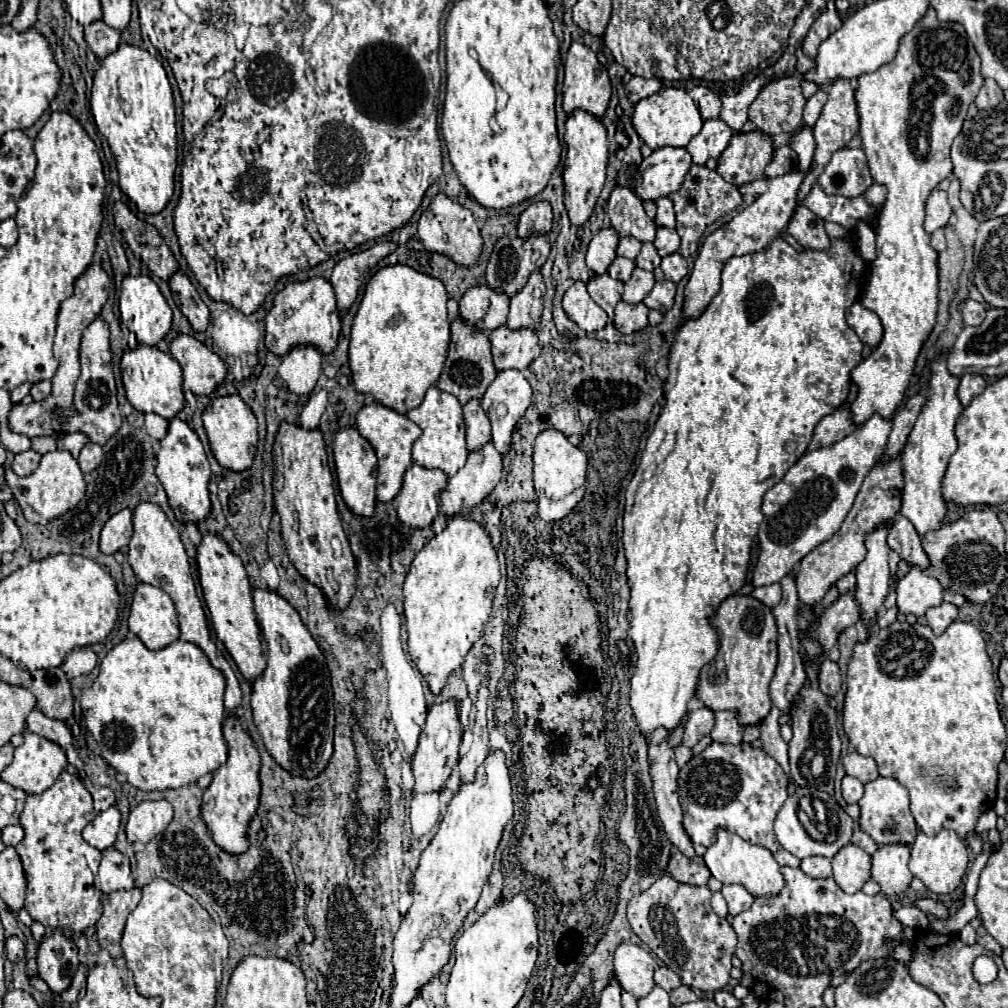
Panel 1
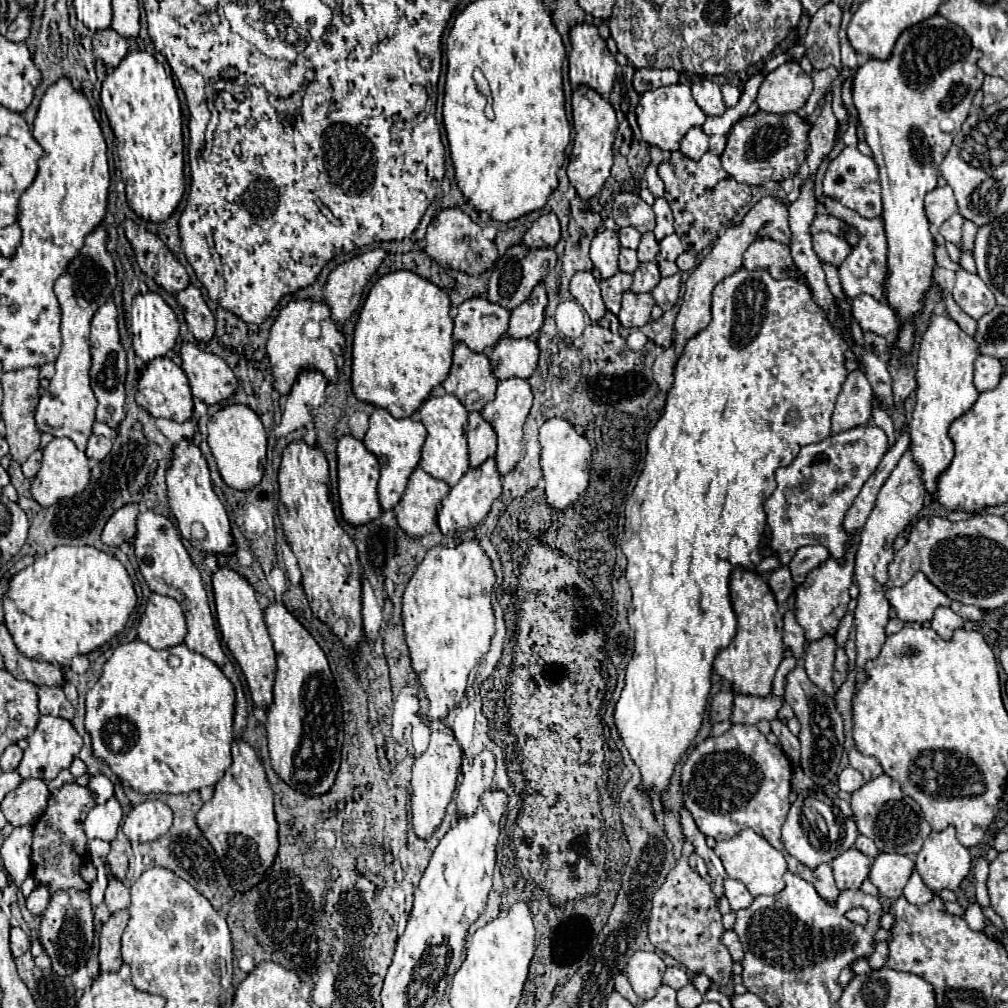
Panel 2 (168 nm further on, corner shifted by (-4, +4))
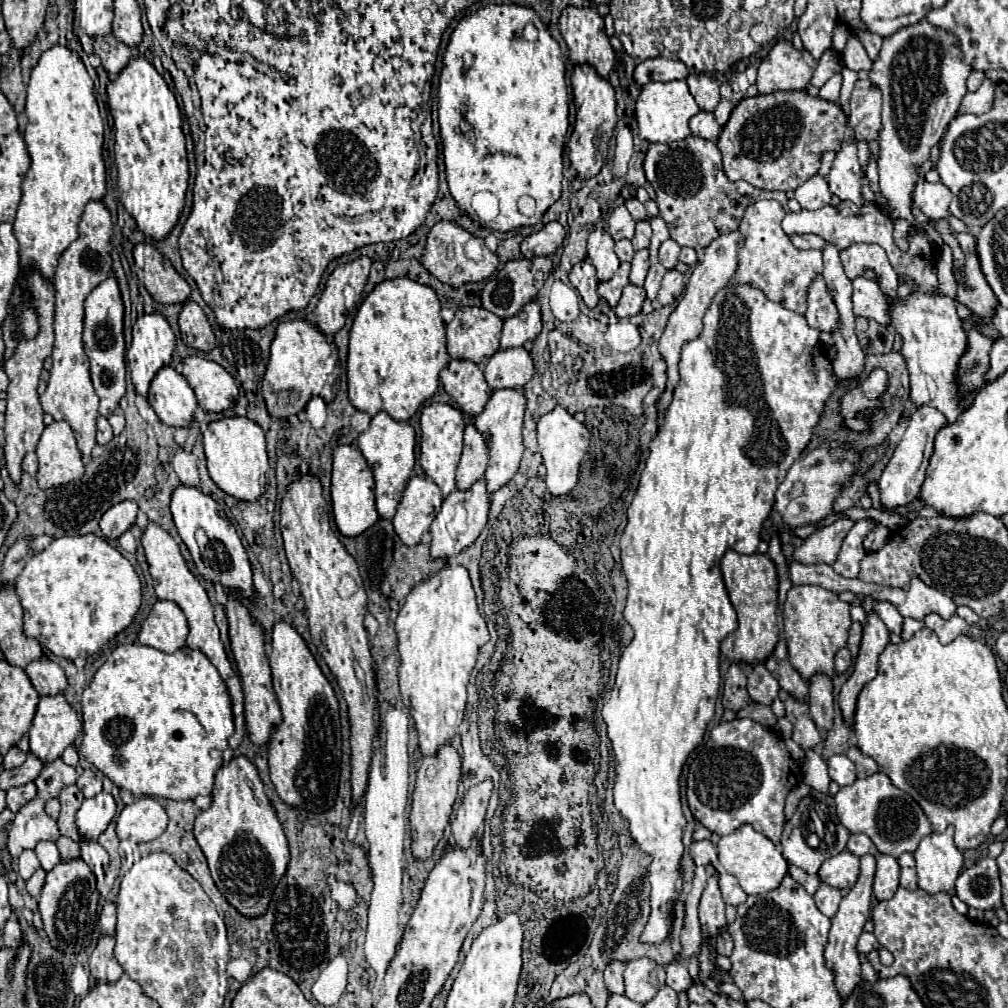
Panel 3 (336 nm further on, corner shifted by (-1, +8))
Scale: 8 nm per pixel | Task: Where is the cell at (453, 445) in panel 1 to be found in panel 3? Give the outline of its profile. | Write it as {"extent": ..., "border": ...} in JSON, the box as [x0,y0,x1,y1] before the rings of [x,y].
{"extent":[420,404,464,498],"border":[[[430,404],[420,412],[420,466],[426,476],[438,484],[442,496],[446,498],[452,490],[456,490],[456,468],[462,454],[462,434],[464,434],[464,418],[462,412],[450,404]]]}

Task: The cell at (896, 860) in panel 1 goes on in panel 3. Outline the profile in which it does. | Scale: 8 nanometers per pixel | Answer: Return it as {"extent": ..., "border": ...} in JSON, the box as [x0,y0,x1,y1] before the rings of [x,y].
{"extent":[874,854,898,900],"border":[[[878,854],[878,868],[876,868],[876,878],[874,878],[874,896],[876,900],[890,900],[894,892],[898,890],[898,860],[886,854]]]}

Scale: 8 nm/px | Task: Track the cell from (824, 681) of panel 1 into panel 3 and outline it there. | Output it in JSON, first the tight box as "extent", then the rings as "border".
{"extent":[834,648,852,674],"border":[[[842,648],[842,650],[838,650],[838,654],[836,654],[836,658],[834,658],[834,664],[836,664],[836,674],[842,674],[842,672],[846,672],[846,670],[850,668],[850,664],[852,664],[850,650],[848,650],[848,648]]]}

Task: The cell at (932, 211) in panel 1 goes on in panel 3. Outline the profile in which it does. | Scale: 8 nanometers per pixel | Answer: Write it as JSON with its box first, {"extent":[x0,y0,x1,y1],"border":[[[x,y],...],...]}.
{"extent":[912,180,950,220],"border":[[[920,180],[914,186],[912,194],[916,206],[932,220],[940,220],[948,216],[948,204],[950,204],[950,190],[942,182],[926,182]]]}

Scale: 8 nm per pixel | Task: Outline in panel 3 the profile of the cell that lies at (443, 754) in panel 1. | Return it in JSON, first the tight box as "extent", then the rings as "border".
{"extent":[410,744,460,860],"border":[[[446,744],[442,746],[442,752],[438,756],[426,756],[420,762],[416,788],[414,788],[414,800],[410,810],[410,828],[412,828],[412,854],[416,860],[428,860],[436,848],[436,844],[442,840],[444,828],[450,822],[452,806],[458,796],[458,782],[460,782],[460,756],[458,752]]]}

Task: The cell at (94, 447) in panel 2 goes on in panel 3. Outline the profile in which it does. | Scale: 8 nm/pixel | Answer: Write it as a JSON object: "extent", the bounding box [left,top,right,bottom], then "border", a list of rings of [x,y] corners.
{"extent":[96,416,112,444],"border":[[[98,416],[98,436],[96,436],[98,444],[108,444],[112,440],[112,426],[108,424],[108,420],[104,416]]]}

